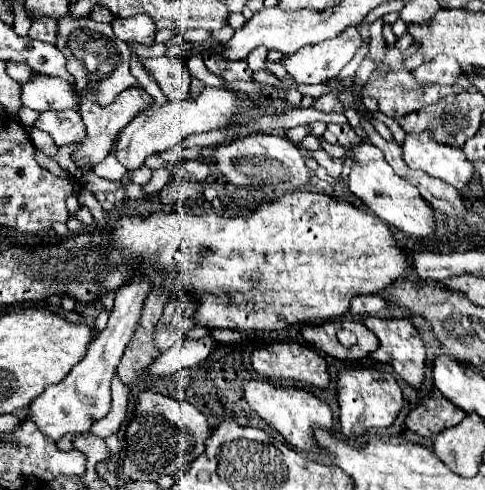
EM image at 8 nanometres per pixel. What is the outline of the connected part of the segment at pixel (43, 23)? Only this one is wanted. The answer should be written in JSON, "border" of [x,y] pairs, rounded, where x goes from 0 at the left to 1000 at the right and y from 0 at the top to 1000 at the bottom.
{"border":[[[74,39],[58,67],[62,80],[115,88],[115,39]]]}

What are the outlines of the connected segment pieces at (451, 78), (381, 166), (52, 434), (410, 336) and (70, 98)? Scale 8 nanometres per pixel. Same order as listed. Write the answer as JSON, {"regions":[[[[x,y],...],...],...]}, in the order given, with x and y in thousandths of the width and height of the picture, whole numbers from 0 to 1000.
{"regions":[[[[903,112],[887,129],[866,133],[849,153],[862,169],[936,173],[944,165],[944,157],[953,153],[953,145],[948,145],[948,133],[940,129],[940,120],[932,120],[928,112]]],[[[742,292],[726,296],[718,304],[718,320],[726,320],[726,353],[722,353],[722,373],[726,373],[726,394],[746,406],[755,422],[763,422],[788,451],[821,463],[833,471],[841,484],[854,488],[891,488],[895,484],[895,435],[882,422],[882,414],[866,402],[862,386],[821,361],[808,341],[796,333],[788,308],[771,300],[767,292]]],[[[272,561],[247,594],[239,594],[239,618],[227,643],[227,655],[214,676],[206,676],[194,696],[181,704],[177,729],[148,749],[148,757],[132,769],[128,782],[99,790],[87,806],[78,806],[54,839],[49,855],[74,863],[91,892],[111,900],[128,896],[136,884],[173,884],[190,871],[194,859],[210,855],[227,839],[227,778],[239,761],[239,749],[252,733],[252,720],[272,692],[280,663],[289,655],[297,614],[305,606],[305,561]]],[[[755,647],[751,663],[775,680],[784,708],[775,720],[763,724],[767,737],[788,741],[788,745],[804,745],[845,790],[866,794],[874,782],[874,765],[878,765],[878,708],[874,696],[866,688],[866,680],[854,671],[854,663],[845,659],[845,651],[775,651],[775,647]]],[[[66,153],[66,165],[45,173],[45,214],[74,222],[74,227],[161,227],[165,231],[165,202],[148,194],[148,173],[132,161],[107,161],[91,153]]]]}

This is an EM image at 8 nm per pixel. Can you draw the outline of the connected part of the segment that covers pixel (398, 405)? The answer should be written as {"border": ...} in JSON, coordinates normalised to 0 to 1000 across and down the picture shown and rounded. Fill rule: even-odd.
{"border":[[[713,753],[697,765],[697,827],[701,871],[718,896],[738,896],[763,876],[804,871],[829,835],[829,798],[816,773],[796,757],[771,753]]]}

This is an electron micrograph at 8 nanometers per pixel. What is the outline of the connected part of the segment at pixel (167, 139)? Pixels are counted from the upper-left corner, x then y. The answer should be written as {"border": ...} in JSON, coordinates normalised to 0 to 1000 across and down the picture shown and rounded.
{"border":[[[416,178],[408,198],[384,198],[375,206],[346,206],[338,218],[313,214],[301,227],[293,227],[289,235],[280,235],[272,243],[272,251],[264,251],[247,267],[243,288],[235,292],[235,316],[260,345],[285,345],[285,341],[293,341],[293,333],[305,316],[346,308],[388,276],[478,255],[482,239],[495,235],[487,227],[495,210],[499,206],[482,190],[474,190],[458,178]]]}

